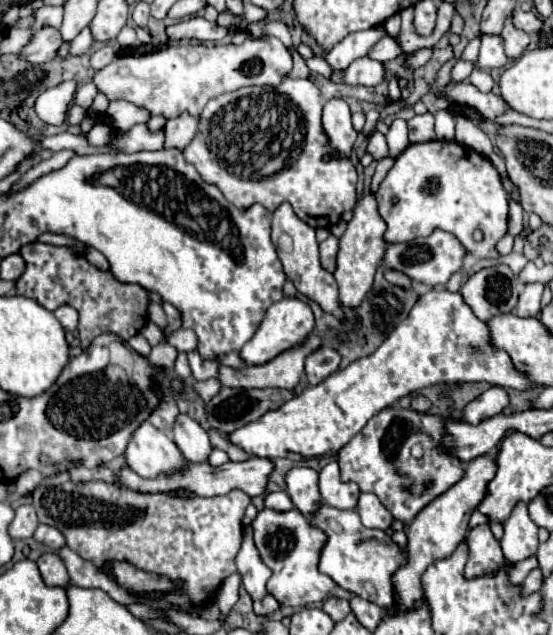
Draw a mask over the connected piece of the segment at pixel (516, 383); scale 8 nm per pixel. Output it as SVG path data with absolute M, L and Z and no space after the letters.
M432 288L430 292L418 298L414 308L406 316L406 320L402 320L394 328L394 332L382 342L382 346L374 354L360 358L358 362L352 362L348 368L328 376L328 380L320 382L318 386L304 388L300 394L284 402L280 408L260 416L260 420L254 420L252 424L238 428L236 432L230 432L228 442L240 446L246 454L258 458L278 458L278 456L286 456L288 452L302 454L304 458L332 456L344 444L348 444L366 426L366 422L372 416L376 416L380 410L392 406L400 398L410 396L422 388L434 384L446 384L446 382L490 382L500 386L512 386L516 390L526 390L528 384L532 384L524 374L520 374L512 366L506 352L490 346L488 326L474 316L472 308L468 308L460 292L450 292L446 288Z

